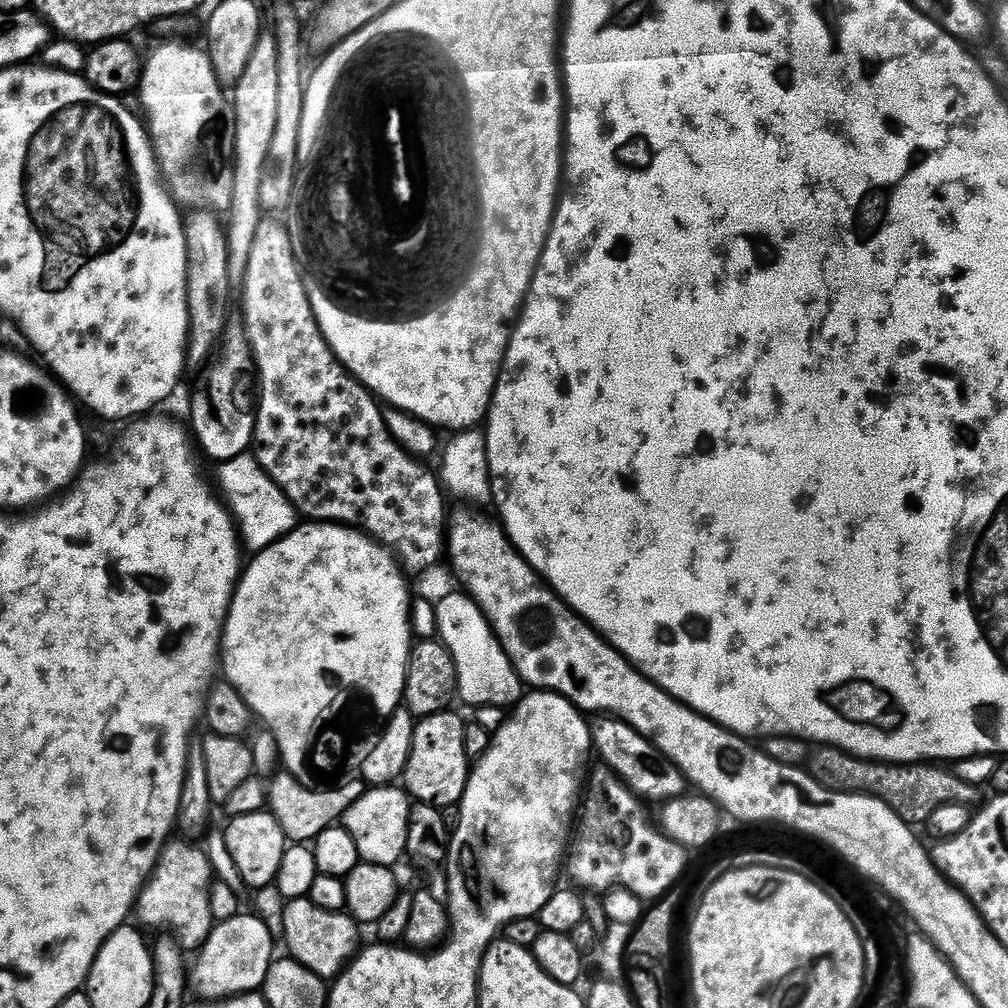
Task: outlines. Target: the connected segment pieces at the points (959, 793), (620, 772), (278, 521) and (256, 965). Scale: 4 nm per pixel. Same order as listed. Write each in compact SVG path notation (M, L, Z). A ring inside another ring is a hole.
M820 746L809 755L806 771L824 788L831 792L854 792L857 796L873 796L881 800L902 822L909 826L927 825L934 810L943 804L971 805L977 789L972 784L962 781L955 771L946 769L936 762L919 764L890 764L874 760L862 760L859 756L847 755L841 748Z
M603 717L596 724L593 723L592 741L596 754L611 768L627 786L641 797L648 796L660 801L678 798L685 793L686 781L678 768L671 761L661 756L656 748L644 736L637 734L632 727L621 720Z
M245 454L233 460L223 461L216 472L216 480L220 483L219 495L223 503L231 513L233 521L238 529L238 535L245 549L249 548L249 553L261 552L264 548L269 548L274 542L278 542L283 536L288 536L298 526L298 513L296 507L292 505L288 495L284 493L266 474L266 470L256 461L255 455Z
M241 912L234 918L219 921L201 947L193 972L191 969L191 989L200 997L217 1002L261 989L274 961L274 947L276 942L266 924L253 913Z

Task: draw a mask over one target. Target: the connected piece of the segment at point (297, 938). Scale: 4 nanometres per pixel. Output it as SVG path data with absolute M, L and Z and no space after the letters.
M311 898L289 900L284 905L284 939L291 959L308 968L316 976L335 978L357 955L360 944L361 925L347 911L331 912L314 906Z

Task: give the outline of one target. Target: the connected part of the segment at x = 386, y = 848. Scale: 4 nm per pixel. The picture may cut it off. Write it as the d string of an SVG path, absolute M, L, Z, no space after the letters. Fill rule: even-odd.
M372 786L364 791L362 798L344 812L342 826L354 838L361 861L366 864L380 864L392 868L408 851L408 831L413 801L400 786Z

